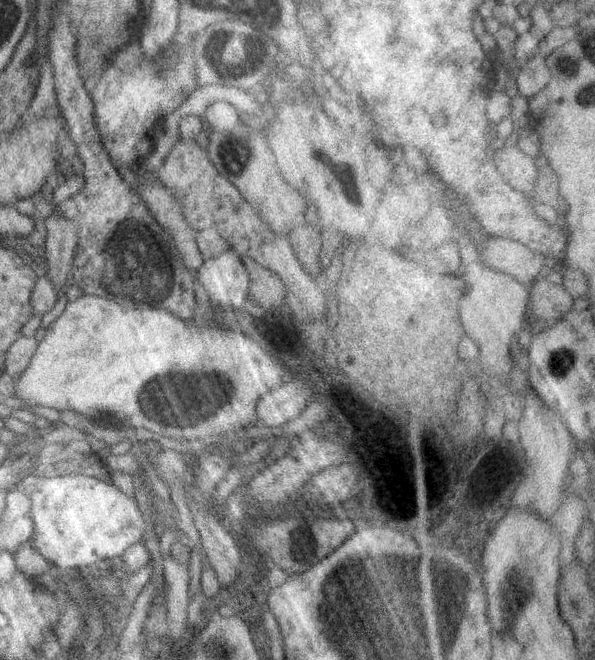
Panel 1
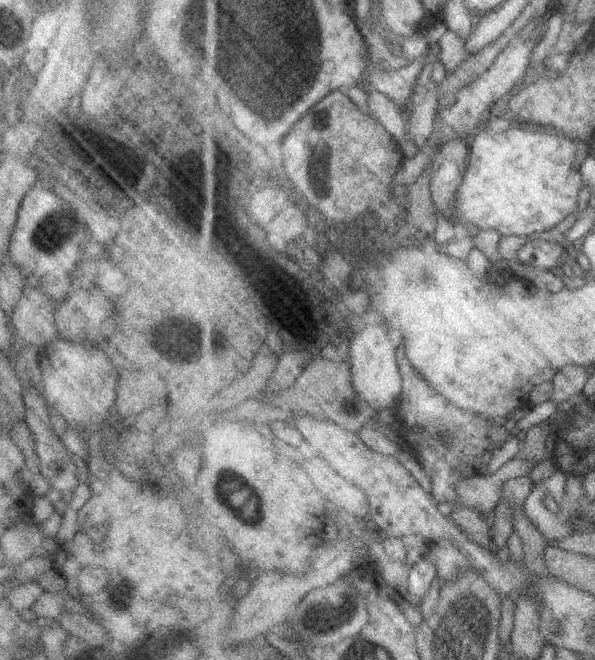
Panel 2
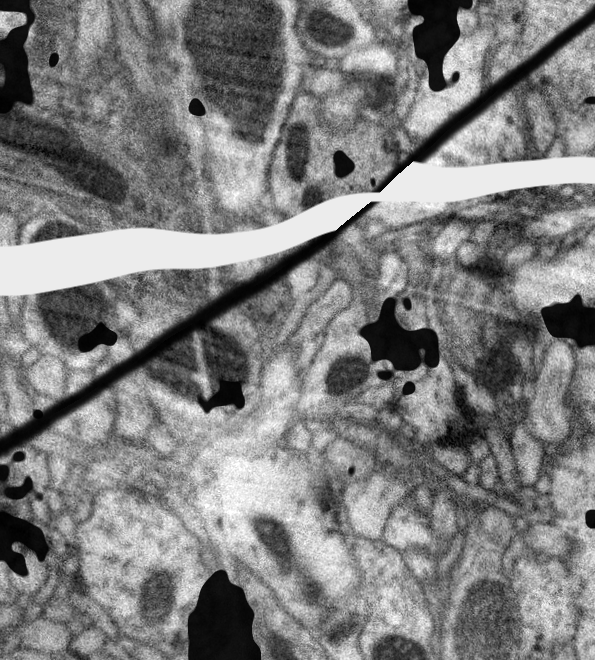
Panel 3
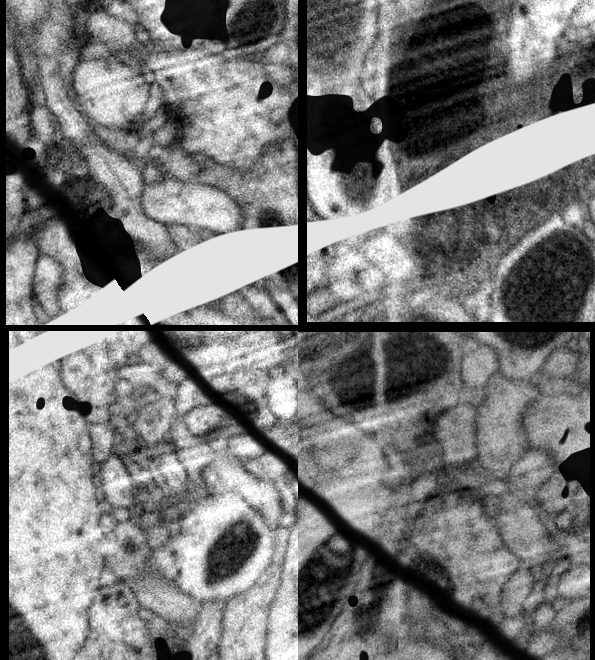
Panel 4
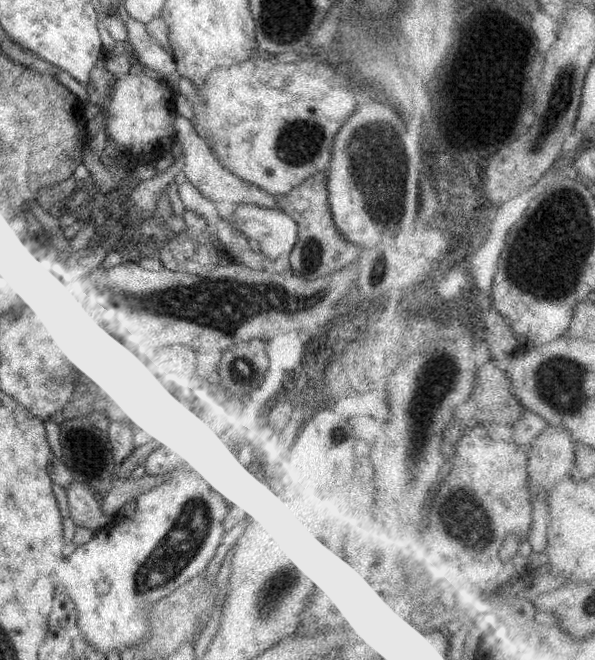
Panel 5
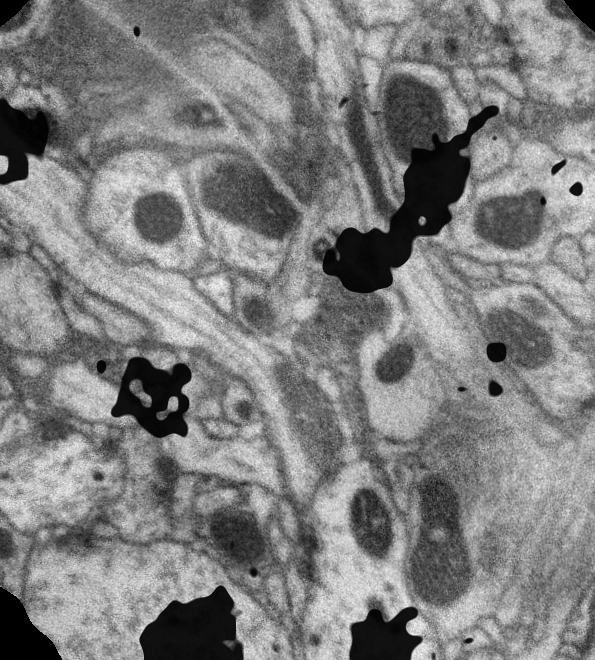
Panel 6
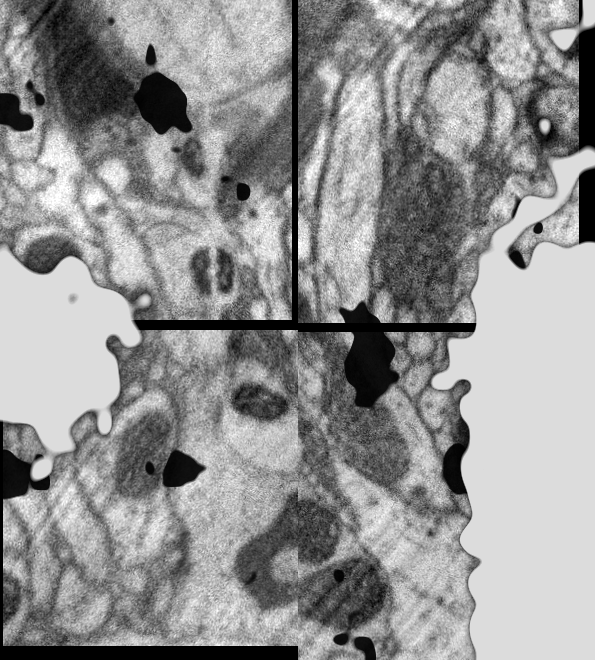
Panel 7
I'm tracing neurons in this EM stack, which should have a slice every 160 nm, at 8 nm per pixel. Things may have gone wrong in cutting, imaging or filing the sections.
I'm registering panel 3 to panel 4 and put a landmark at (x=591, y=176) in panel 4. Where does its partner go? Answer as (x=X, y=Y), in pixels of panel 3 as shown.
(x=7, y=172)

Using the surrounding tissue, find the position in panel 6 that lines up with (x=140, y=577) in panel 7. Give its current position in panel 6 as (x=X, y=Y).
(x=585, y=403)

